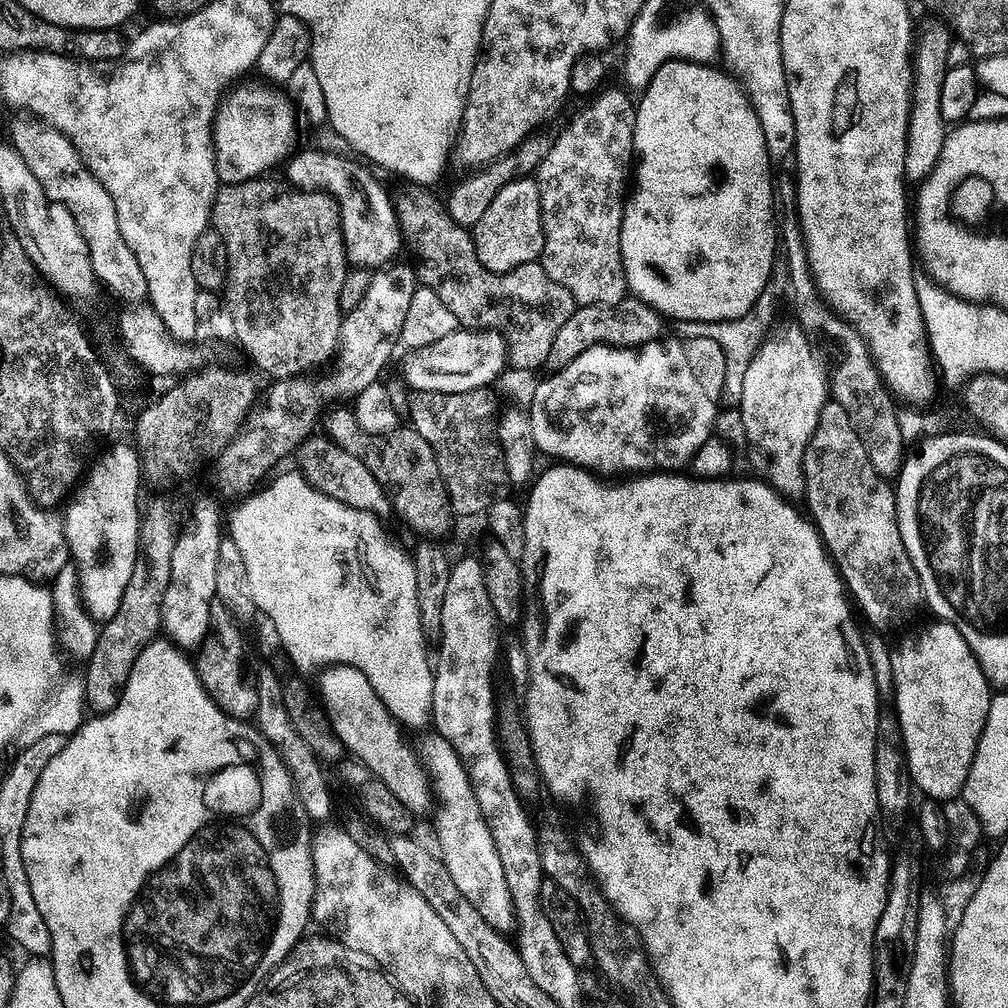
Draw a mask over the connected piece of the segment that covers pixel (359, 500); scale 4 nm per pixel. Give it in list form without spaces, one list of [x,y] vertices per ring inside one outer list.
[[[319,435],[306,439],[298,449],[298,457],[300,456],[298,468],[308,479],[308,483],[313,484],[322,494],[346,506],[363,512],[372,512],[381,518],[387,518],[388,515],[391,517],[394,512],[391,499],[380,487],[374,474],[370,474],[370,470],[366,470],[366,466],[358,458],[354,458],[354,454],[342,450],[342,446],[328,439],[327,435]]]

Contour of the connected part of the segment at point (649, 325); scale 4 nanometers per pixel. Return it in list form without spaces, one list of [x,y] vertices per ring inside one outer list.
[[[625,298],[617,304],[581,304],[574,310],[574,314],[570,314],[562,330],[558,330],[554,346],[550,346],[547,367],[552,370],[564,368],[574,362],[578,354],[599,344],[609,344],[612,348],[638,348],[652,340],[660,340],[660,323],[660,313],[643,300],[635,298]]]

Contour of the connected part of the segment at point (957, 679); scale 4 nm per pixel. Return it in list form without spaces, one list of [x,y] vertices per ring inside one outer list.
[[[937,619],[936,624],[928,624],[921,632],[912,632],[909,636],[904,636],[897,642],[896,646],[891,649],[893,660],[893,676],[890,679],[890,684],[896,687],[896,716],[900,719],[898,723],[898,736],[902,741],[902,756],[906,761],[906,772],[912,780],[921,788],[923,795],[930,800],[946,802],[961,795],[964,791],[964,783],[970,774],[970,766],[974,762],[974,754],[978,746],[978,738],[982,734],[982,730],[986,726],[986,714],[990,714],[990,702],[994,695],[993,689],[990,687],[987,678],[984,677],[984,672],[978,666],[978,662],[974,658],[974,654],[970,650],[970,646],[966,646],[966,638],[962,638],[962,634],[958,634],[958,630],[953,624],[948,624],[946,621]]]

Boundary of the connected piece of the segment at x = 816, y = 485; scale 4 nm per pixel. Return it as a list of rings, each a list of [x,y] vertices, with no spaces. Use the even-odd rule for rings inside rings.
[[[833,399],[822,406],[818,414],[818,426],[814,426],[814,434],[806,446],[803,499],[808,500],[807,515],[816,525],[820,539],[824,541],[824,547],[832,557],[855,607],[864,611],[865,618],[877,628],[877,633],[888,634],[891,628],[902,627],[915,614],[916,607],[922,604],[922,593],[920,579],[910,562],[910,554],[902,542],[896,521],[896,493],[893,485],[878,475],[874,466],[870,466],[862,438],[854,434],[854,425],[846,410],[842,410],[842,406],[838,406],[838,402]]]

